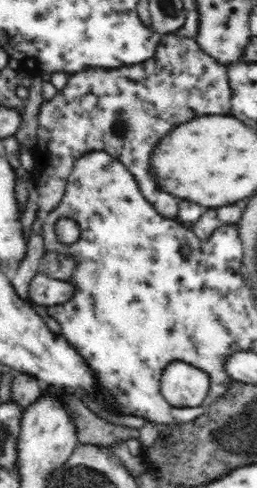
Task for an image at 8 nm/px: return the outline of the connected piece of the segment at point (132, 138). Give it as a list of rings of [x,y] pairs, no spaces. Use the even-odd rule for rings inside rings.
[[[177,31],[162,35],[154,57],[143,60],[141,64],[114,69],[87,69],[70,76],[66,86],[58,90],[52,100],[45,101],[39,111],[38,141],[29,164],[31,182],[38,193],[39,212],[48,214],[58,206],[76,160],[92,151],[104,151],[126,166],[134,176],[142,195],[154,205],[160,215],[178,219],[178,205],[174,195],[158,188],[157,177],[150,167],[150,156],[162,136],[166,136],[176,126],[204,114],[230,115],[231,96],[227,67],[203,52],[195,39],[180,37]]]

